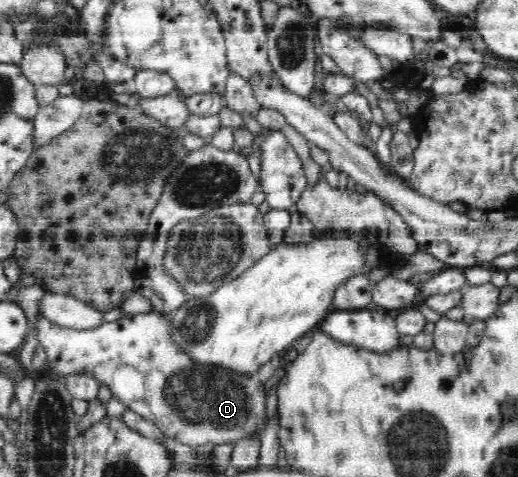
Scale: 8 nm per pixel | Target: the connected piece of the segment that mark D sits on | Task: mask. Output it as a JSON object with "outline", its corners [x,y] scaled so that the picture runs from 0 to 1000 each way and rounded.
{"outline":[[[311,654],[268,656],[237,662],[220,675],[199,675],[191,686],[151,692],[114,683],[91,667],[75,667],[66,681],[68,704],[91,742],[89,765],[106,778],[106,795],[135,782],[168,780],[187,797],[210,807],[214,828],[284,883],[295,885],[319,914],[344,920],[349,929],[382,935],[398,929],[431,933],[459,920],[485,920],[512,895],[512,841],[515,824],[500,792],[459,790],[436,774],[407,763],[373,759],[373,751],[336,719],[326,665]]]}

